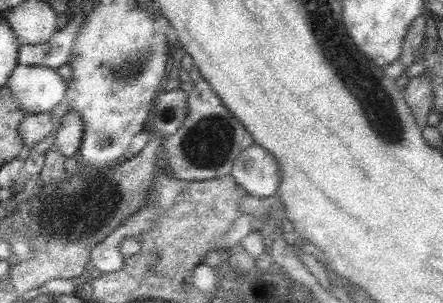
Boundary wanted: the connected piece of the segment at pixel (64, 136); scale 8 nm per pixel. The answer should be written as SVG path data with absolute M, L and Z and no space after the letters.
M72 108L59 121L59 127L54 131L54 145L65 159L72 158L79 151L83 137L81 116Z

